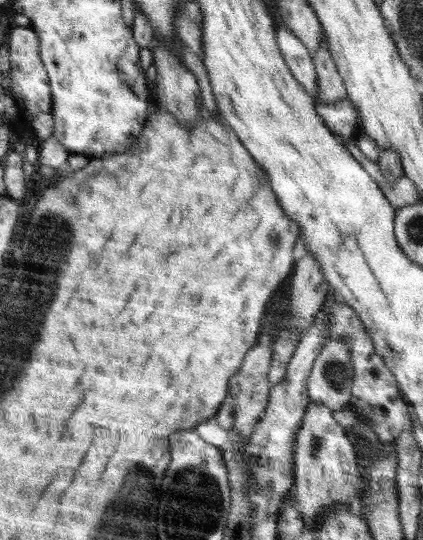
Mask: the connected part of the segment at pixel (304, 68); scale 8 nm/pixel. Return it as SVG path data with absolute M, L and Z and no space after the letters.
M289 29L276 30L278 48L294 78L306 88L314 100L318 96L318 75L309 50Z

